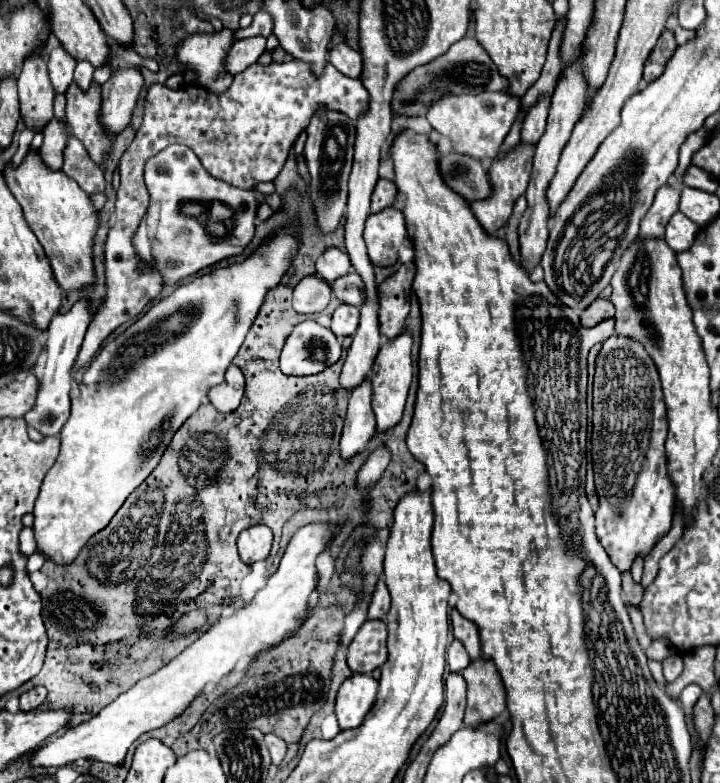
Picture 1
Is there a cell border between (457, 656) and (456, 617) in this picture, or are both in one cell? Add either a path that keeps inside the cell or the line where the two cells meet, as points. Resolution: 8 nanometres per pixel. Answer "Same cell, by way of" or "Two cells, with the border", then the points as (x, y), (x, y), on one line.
Two cells, with the border (451, 638), (457, 638), (458, 640), (460, 640), (462, 644), (464, 644), (471, 659)

